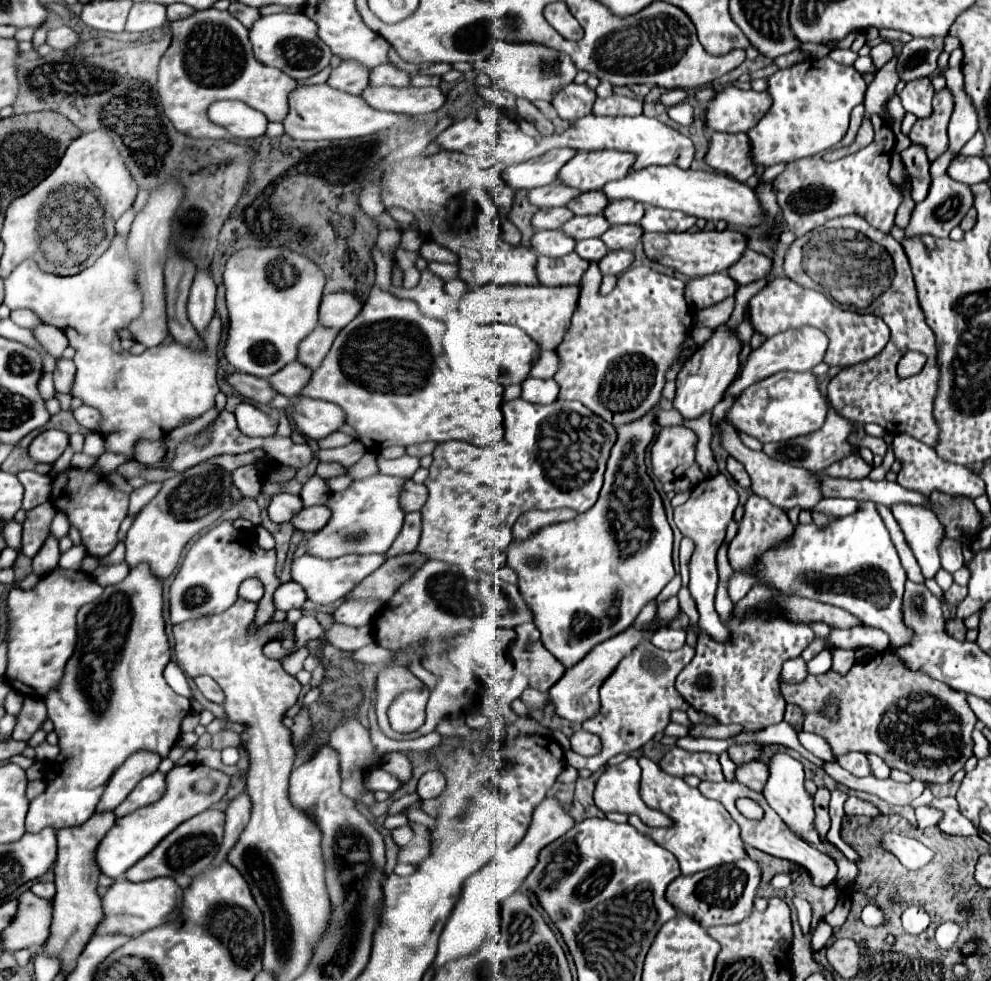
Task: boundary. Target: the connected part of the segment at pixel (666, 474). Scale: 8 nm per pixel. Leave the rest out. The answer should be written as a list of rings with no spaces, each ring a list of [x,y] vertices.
[[[663,426],[651,446],[651,466],[653,474],[665,484],[675,482],[683,478],[685,470],[695,462],[695,446],[697,446],[697,434],[689,430],[687,426]]]

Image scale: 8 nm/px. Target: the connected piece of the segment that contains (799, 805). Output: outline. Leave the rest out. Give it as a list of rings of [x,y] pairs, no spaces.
[[[777,754],[771,764],[769,764],[769,780],[765,784],[765,800],[767,804],[781,816],[781,820],[786,823],[787,828],[799,836],[801,840],[809,844],[818,844],[817,830],[815,830],[815,810],[813,810],[813,796],[807,794],[805,786],[805,776],[803,776],[803,766],[799,760],[787,756],[787,754]]]

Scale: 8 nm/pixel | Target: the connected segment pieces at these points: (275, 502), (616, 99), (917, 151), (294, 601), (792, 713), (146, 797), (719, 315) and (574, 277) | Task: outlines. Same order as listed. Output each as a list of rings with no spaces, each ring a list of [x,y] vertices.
[[[281,492],[281,494],[273,496],[273,500],[269,504],[269,518],[275,524],[285,524],[285,522],[291,522],[293,516],[297,512],[301,512],[301,508],[303,508],[303,502],[299,496]]]
[[[609,96],[609,98],[597,98],[593,106],[593,114],[599,116],[637,116],[643,110],[643,102],[637,98],[627,98],[627,96]]]
[[[911,144],[901,152],[901,158],[911,176],[911,198],[915,202],[921,202],[929,192],[929,160],[925,156],[925,150],[917,144]]]
[[[293,580],[281,584],[275,592],[275,608],[283,610],[283,612],[287,612],[291,608],[301,608],[305,600],[307,600],[307,594],[305,594],[303,586]]]
[[[789,704],[787,710],[785,710],[785,722],[789,722],[795,730],[801,730],[803,728],[803,720],[805,720],[805,714],[799,706],[793,706]]]
[[[153,772],[151,776],[143,778],[135,790],[125,798],[125,802],[113,812],[115,818],[123,818],[147,804],[153,804],[157,802],[163,794],[165,794],[165,788],[167,788],[167,782],[165,782],[165,774],[163,772]]]
[[[727,298],[725,302],[719,302],[715,306],[709,306],[705,310],[695,312],[695,326],[707,326],[707,328],[717,328],[725,324],[733,312],[735,298]]]
[[[571,252],[561,258],[539,256],[535,270],[537,270],[539,284],[559,286],[559,284],[579,284],[587,266],[589,266],[587,260],[583,260],[575,252]]]

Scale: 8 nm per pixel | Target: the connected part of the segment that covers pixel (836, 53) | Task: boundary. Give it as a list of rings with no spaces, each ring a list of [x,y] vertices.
[[[835,48],[829,52],[829,58],[833,58],[835,62],[841,62],[841,64],[853,64],[857,60],[857,52],[853,52],[851,48],[843,50],[843,48]]]

